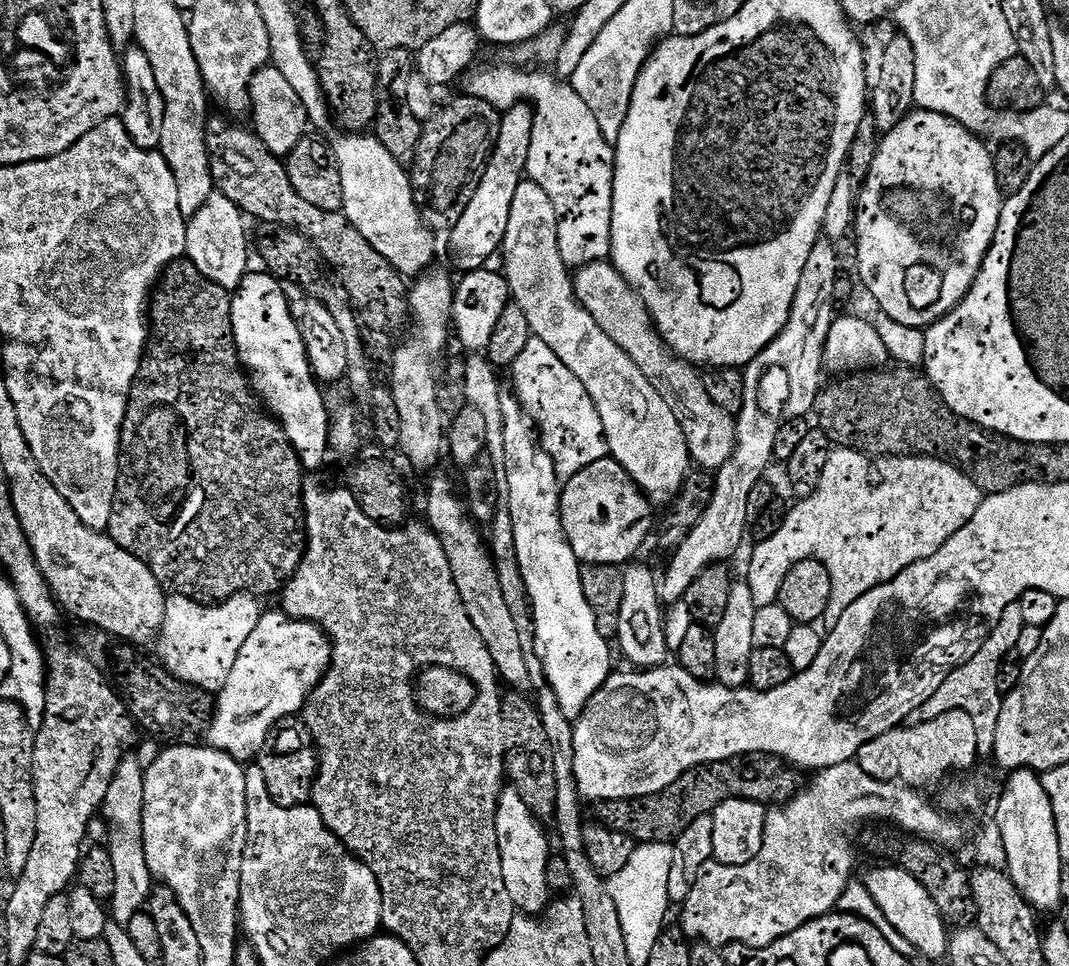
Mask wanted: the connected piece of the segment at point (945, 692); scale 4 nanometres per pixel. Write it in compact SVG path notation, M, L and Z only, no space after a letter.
M973 656L969 657L963 666L955 668L950 676L940 684L935 694L931 695L919 707L917 719L919 721L933 721L942 714L952 712L969 713L976 726L976 732L980 736L979 753L991 755L993 753L994 729L1001 716L1003 693L997 686L997 680L1002 668L999 666L976 666Z

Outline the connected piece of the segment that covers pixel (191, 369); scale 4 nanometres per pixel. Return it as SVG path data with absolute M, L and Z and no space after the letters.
M178 278L180 312L150 314L149 325L144 332L144 344L140 344L140 360L136 360L136 372L132 372L132 380L128 380L128 392L124 392L124 412L120 412L120 428L116 428L116 480L112 480L110 522L106 532L117 549L136 555L153 571L154 578L160 584L169 589L172 587L171 591L175 595L184 596L189 602L201 600L204 606L212 606L240 593L255 594L257 597L268 596L271 592L279 593L298 570L306 547L302 507L306 469L300 463L300 455L288 441L279 420L262 407L240 358L236 355L229 293L209 280L200 278L197 281L197 284L189 284L187 279Z

